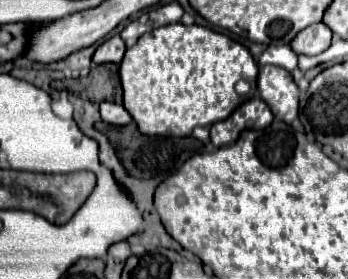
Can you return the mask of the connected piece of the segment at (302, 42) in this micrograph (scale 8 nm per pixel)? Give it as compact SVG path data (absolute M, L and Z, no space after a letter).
M324 22L312 24L308 26L304 32L300 32L292 42L290 48L296 54L306 54L306 56L314 56L324 52L332 42L332 32L328 30L328 26Z

